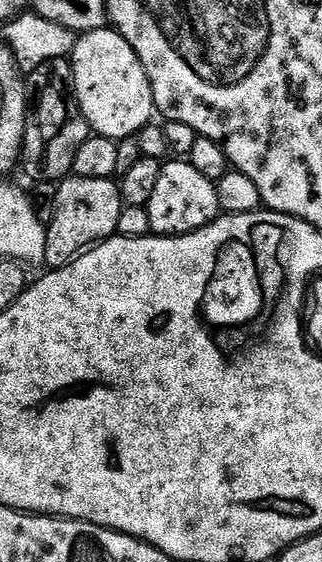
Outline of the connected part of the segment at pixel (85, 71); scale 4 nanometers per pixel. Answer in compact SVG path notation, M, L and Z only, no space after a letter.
M105 26L83 33L76 41L70 63L70 88L76 97L76 106L95 135L119 142L135 137L153 119L150 78L138 54L120 32Z

